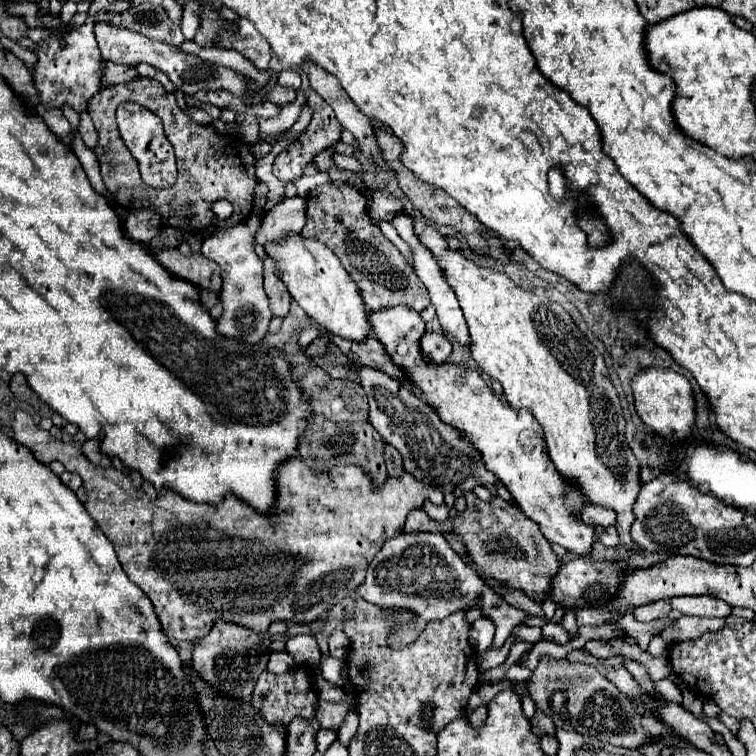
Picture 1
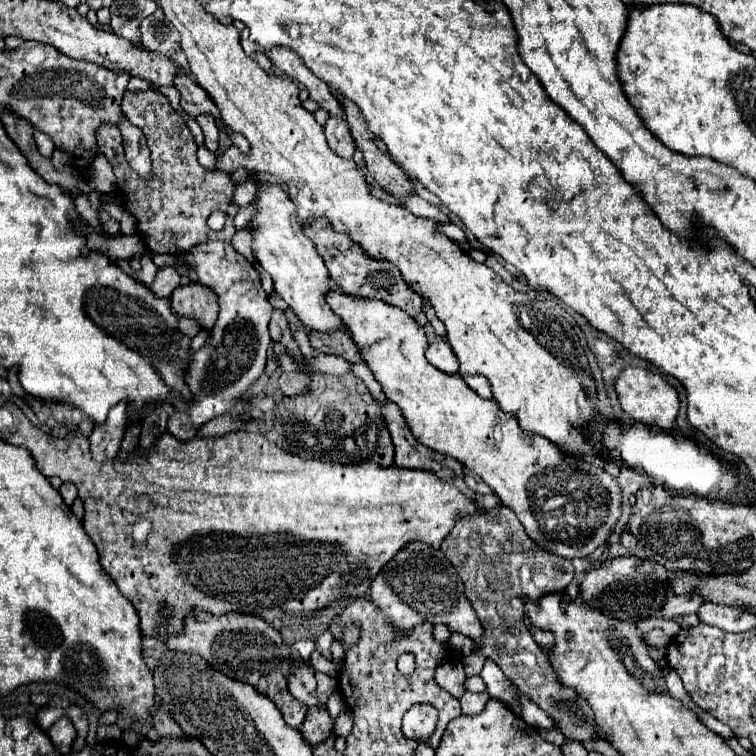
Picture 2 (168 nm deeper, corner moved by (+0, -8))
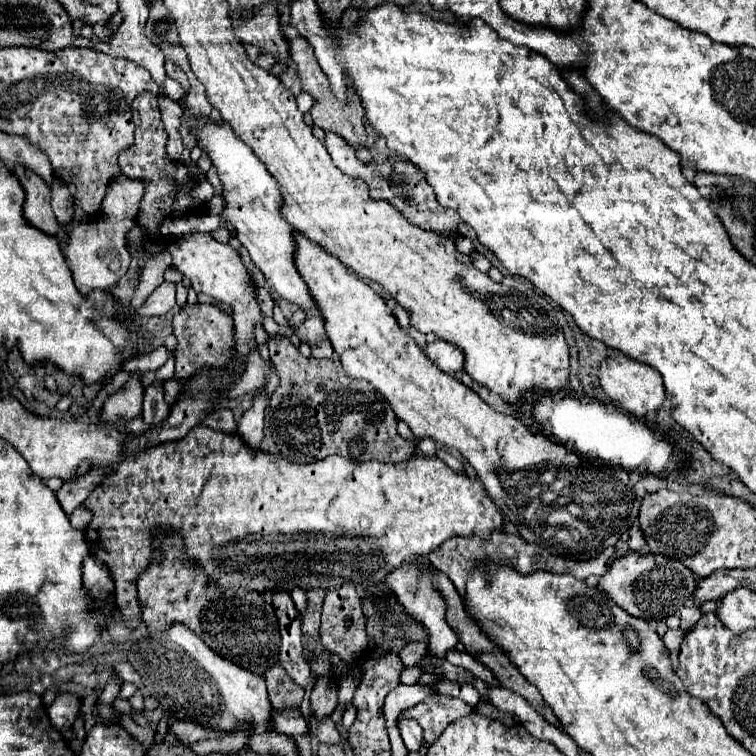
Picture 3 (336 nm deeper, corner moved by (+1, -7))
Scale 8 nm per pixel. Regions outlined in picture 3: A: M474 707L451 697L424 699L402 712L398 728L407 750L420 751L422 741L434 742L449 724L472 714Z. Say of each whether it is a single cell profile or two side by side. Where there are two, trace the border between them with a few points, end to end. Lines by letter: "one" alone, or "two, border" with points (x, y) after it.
A: two, border (401, 717), (413, 718), (419, 724), (422, 736), (425, 739)

